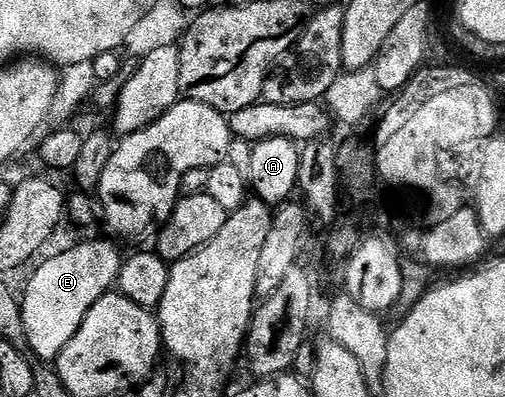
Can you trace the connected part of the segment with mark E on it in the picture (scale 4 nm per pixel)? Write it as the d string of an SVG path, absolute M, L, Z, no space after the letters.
M112 240L109 241L85 241L82 245L73 245L47 258L34 271L20 303L28 352L41 360L38 362L56 362L63 347L75 339L75 331L79 331L87 311L116 286L123 253L112 245Z

